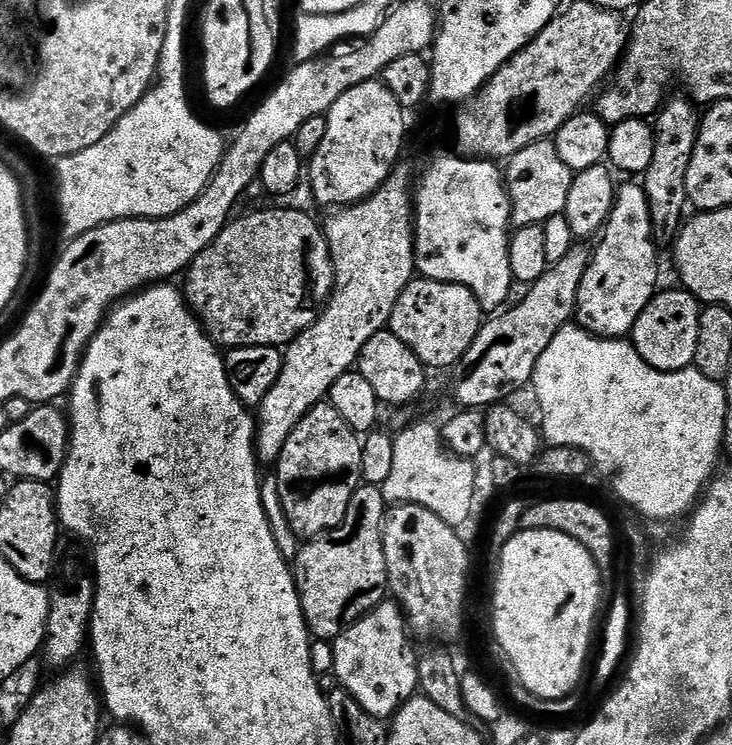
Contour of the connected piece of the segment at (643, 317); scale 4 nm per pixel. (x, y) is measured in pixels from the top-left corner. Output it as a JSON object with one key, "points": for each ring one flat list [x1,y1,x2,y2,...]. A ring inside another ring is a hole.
{"points":[[657,291,633,326,630,333,631,342,641,358,658,370,673,372,693,367,698,350,698,322,701,311,700,301,686,291]]}

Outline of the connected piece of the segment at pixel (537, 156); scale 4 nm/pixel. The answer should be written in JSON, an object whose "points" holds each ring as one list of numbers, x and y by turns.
{"points":[[551,139,539,140,510,157,506,164,506,183,512,199,512,228,525,228,531,224,543,225,550,218,561,215,570,194,573,173,562,162]]}

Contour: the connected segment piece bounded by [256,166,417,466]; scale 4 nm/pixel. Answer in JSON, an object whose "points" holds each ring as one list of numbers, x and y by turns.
{"points":[[404,166,393,168,392,173,388,175,388,181,374,194,370,194,364,200,359,200,356,204,349,204,339,210,333,211,329,216,332,217,326,222,323,221,322,227,324,230,324,237,328,243,328,257,332,259,332,274,336,277,336,286,332,289,332,294,328,298,328,303,325,304,324,310,320,313,317,320,315,320,300,336,296,337,291,344,287,345,286,351,284,352,282,374,278,374,278,382,274,382,274,386,270,386,270,394,266,394,266,398,262,398,262,402,258,406,258,419,256,420,256,455,259,463,264,466,267,466,267,464,268,466,275,465,276,459,282,454,282,446,286,446,286,438,290,438,294,426,298,426,298,422,302,422,302,418,306,413,327,397,328,391,334,386,334,382,338,382,338,378,342,378,342,374,351,372,357,367,360,355,362,354,362,346,366,346,366,342,370,342,370,338,374,338,374,334,378,334,388,328,388,320,392,316,392,311,398,302,398,298,402,294,402,290,406,290,406,286,412,283,414,273,417,271,416,234,414,231,414,176,411,176,411,174,404,169]]}

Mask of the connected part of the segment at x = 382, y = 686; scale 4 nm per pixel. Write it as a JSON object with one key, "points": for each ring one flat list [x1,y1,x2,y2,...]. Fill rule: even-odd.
{"points":[[385,599,384,603,371,608,361,620,355,620,343,634,331,641,334,650,332,672,335,683,344,688,375,720,384,722,395,716,397,710,413,696,417,695,418,652,412,649,413,637,406,623,404,609,395,599]]}

